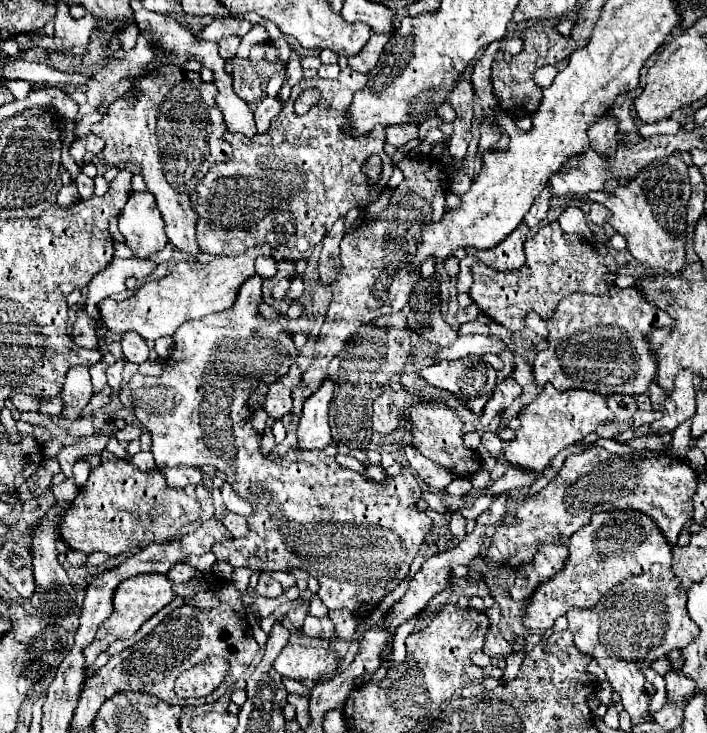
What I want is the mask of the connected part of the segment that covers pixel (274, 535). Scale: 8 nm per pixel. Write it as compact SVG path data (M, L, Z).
M251 276L251 280L247 280L247 284L243 284L243 288L239 288L239 296L237 296L235 304L229 310L223 310L223 312L217 312L217 314L211 314L211 316L203 316L199 320L187 320L187 324L183 324L173 336L174 348L169 357L170 361L168 360L168 363L171 364L165 364L163 374L161 376L143 376L143 374L137 372L135 374L135 388L123 388L119 392L119 400L121 400L123 406L133 406L135 416L139 418L139 422L151 432L151 438L153 438L151 454L155 456L157 466L181 466L181 464L185 464L185 466L201 466L201 464L215 466L219 472L225 472L227 482L233 486L237 496L247 500L253 506L253 514L247 516L249 532L243 538L231 538L231 540L223 540L223 542L215 544L213 554L217 556L217 560L227 562L231 568L245 566L245 568L251 568L251 570L259 568L261 572L273 572L273 570L289 572L293 568L305 570L305 572L309 572L311 576L315 576L319 580L319 586L321 586L319 598L323 600L323 604L329 610L347 610L355 616L359 612L363 612L363 616L367 616L389 592L395 590L395 586L401 582L401 578L405 578L409 574L409 564L417 556L419 546L423 544L423 538L425 538L427 530L431 528L431 518L427 518L427 514L417 508L417 500L421 498L421 488L419 488L417 478L407 468L403 468L405 472L401 472L399 476L387 476L385 484L377 484L373 480L363 480L361 474L357 474L349 468L341 468L335 462L335 458L327 456L323 450L311 450L311 452L289 450L289 452L285 452L285 456L269 456L269 454L261 452L261 434L255 432L253 426L251 426L251 410L249 410L247 400L249 400L251 392L261 382L277 382L279 378L283 378L289 372L289 368L297 362L297 356L299 356L299 348L293 344L291 334L287 330L283 330L281 324L271 324L271 322L261 318L261 314L257 310L257 304L259 304L261 298L263 298L261 296L261 278Z

